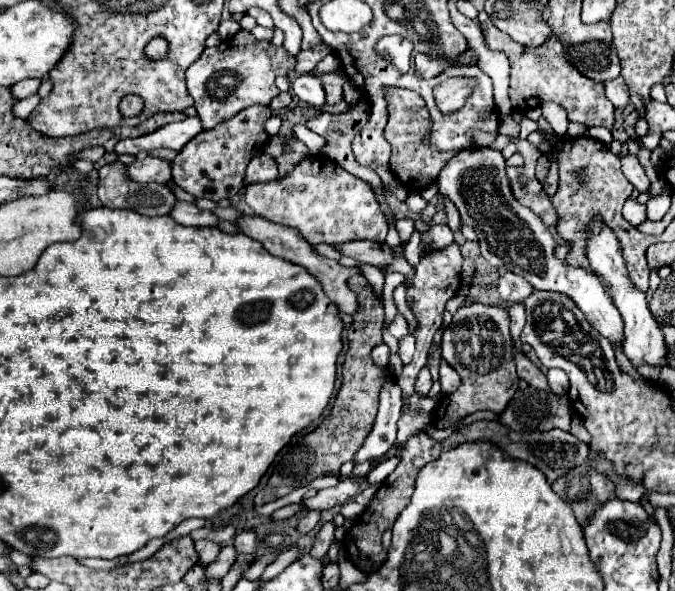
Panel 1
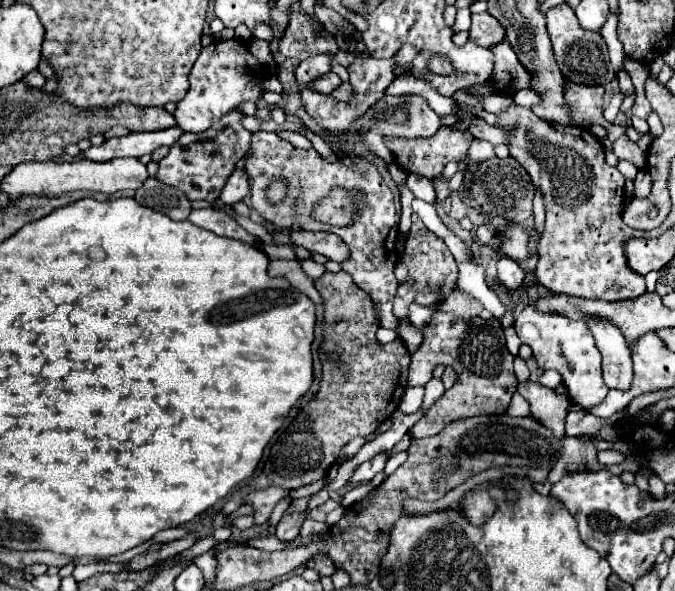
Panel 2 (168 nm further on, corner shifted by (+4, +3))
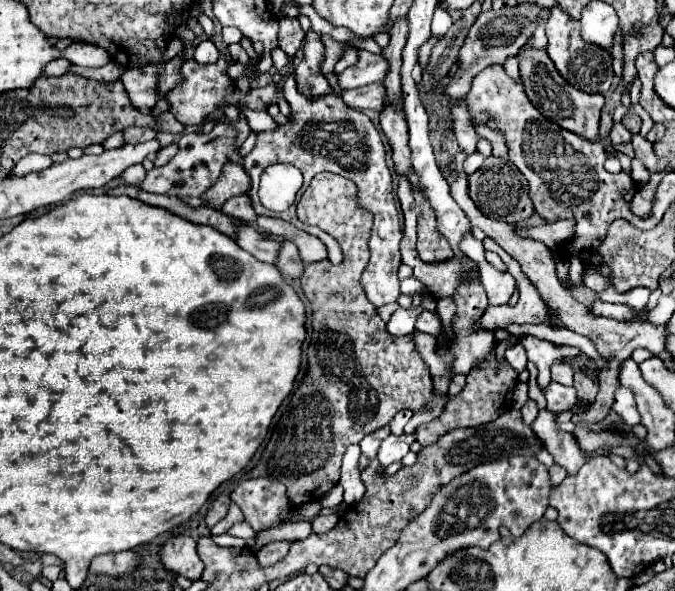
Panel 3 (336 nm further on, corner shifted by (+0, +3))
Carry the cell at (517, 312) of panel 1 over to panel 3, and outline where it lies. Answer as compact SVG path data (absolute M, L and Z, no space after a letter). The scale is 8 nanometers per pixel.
M516 343L514 347L506 349L506 361L520 373L526 369L526 349L522 347L522 343Z

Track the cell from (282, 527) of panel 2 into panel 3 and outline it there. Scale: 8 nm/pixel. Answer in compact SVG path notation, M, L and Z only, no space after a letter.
M272 541L272 543L264 545L264 547L256 553L258 563L260 563L262 567L268 567L268 565L278 563L280 559L286 557L286 553L288 553L288 549L290 549L290 543L292 543L292 541Z

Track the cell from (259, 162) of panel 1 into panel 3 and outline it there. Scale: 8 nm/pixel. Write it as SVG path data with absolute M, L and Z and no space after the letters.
M244 193L244 195L236 195L236 197L230 197L224 205L222 205L222 213L230 215L230 217L236 217L236 219L242 219L250 225L254 225L256 221L256 213L252 209L252 203L250 203L250 197Z

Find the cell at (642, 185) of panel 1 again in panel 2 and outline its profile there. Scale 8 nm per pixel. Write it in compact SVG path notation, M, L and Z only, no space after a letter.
M622 135L614 141L614 153L618 159L632 161L638 169L646 167L646 153L634 141L630 141L628 135Z

